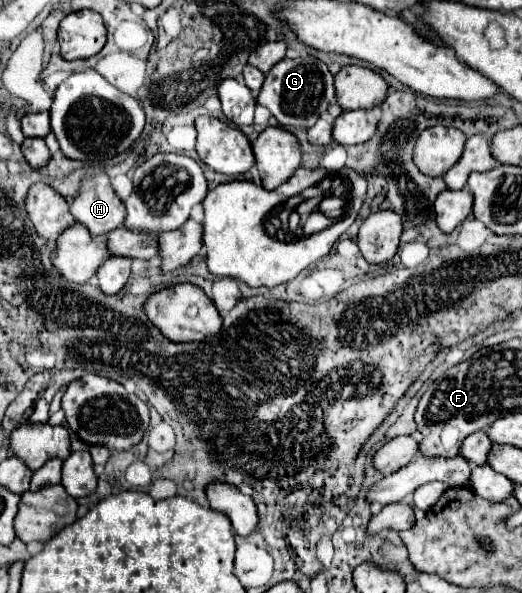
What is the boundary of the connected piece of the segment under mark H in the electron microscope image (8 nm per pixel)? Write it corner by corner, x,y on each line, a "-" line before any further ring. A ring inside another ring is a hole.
97,173
81,181
81,189
71,203
71,213
91,235
103,235
123,225
125,205
113,191
109,177

